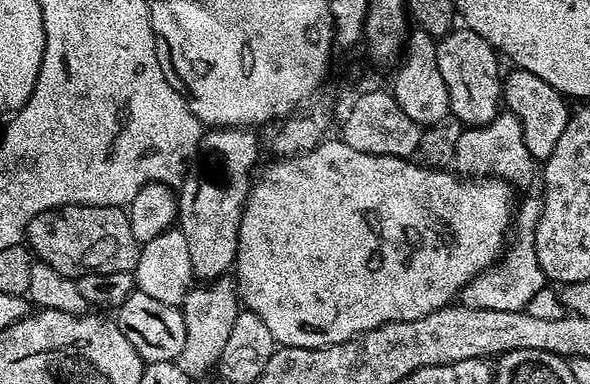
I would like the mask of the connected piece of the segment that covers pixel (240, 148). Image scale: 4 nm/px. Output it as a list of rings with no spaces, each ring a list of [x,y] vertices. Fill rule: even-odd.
[[[214,127],[200,137],[200,156],[176,193],[176,225],[188,239],[192,271],[199,282],[227,276],[238,260],[238,232],[242,206],[250,194],[258,141],[246,127]]]

